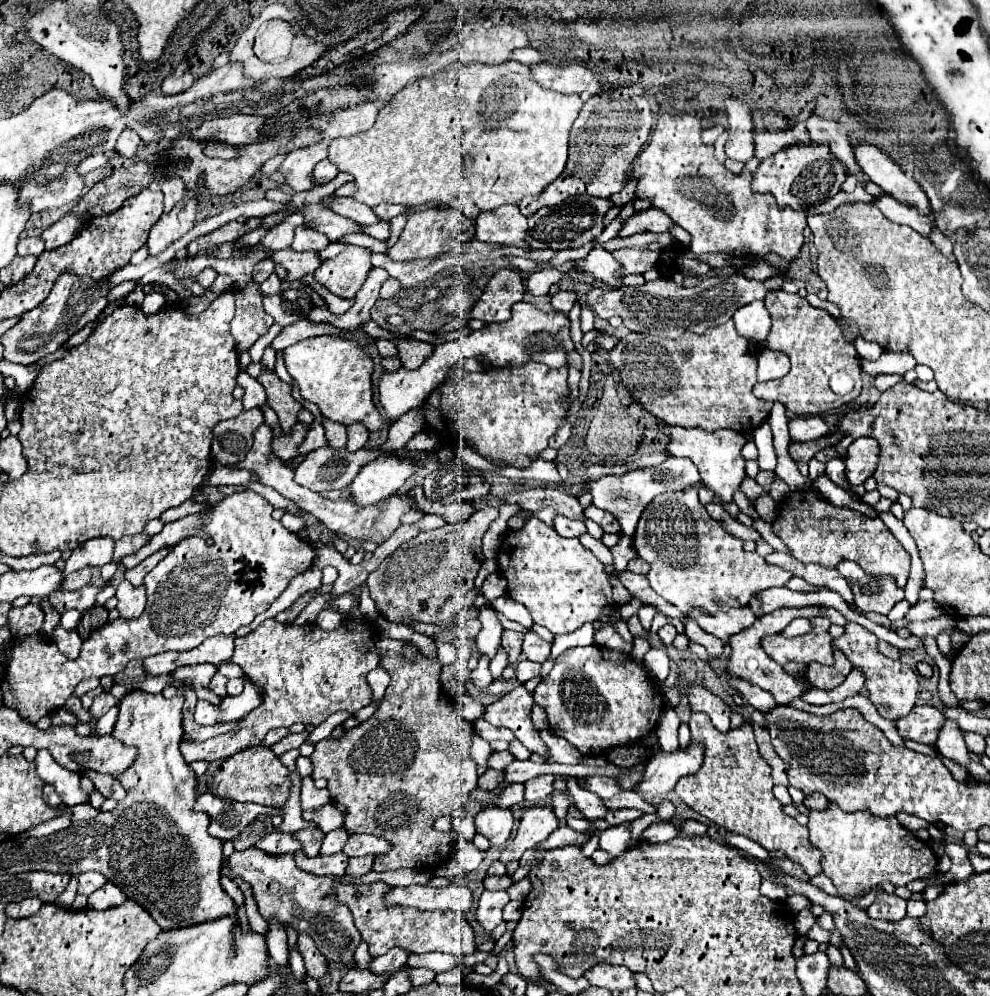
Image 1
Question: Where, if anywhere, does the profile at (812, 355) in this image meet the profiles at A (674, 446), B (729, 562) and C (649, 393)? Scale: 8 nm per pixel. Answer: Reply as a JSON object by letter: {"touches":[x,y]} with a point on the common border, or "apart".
{"A":"apart","B":"apart","C":{"touches":[759,397]}}

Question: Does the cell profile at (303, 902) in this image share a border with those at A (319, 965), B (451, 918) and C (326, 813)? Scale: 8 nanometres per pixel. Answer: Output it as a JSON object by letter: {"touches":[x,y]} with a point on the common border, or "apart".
{"A":{"touches":[316,946]},"B":{"touches":[346,907]},"C":"apart"}

